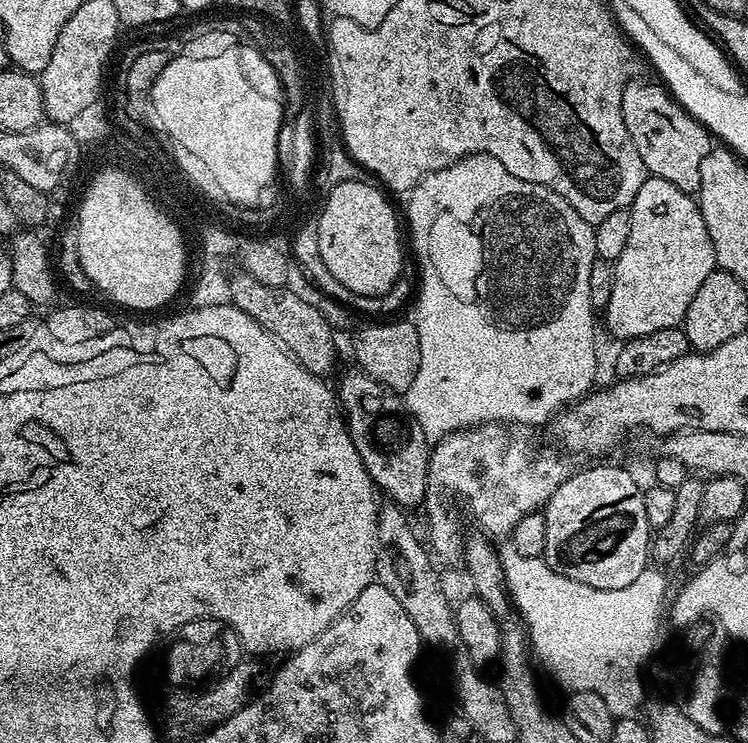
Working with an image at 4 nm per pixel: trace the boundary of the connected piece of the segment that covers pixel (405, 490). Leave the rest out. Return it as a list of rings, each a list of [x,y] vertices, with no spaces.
[[[353,370],[340,380],[338,400],[348,425],[348,435],[354,442],[372,483],[384,492],[391,503],[411,510],[425,503],[428,494],[428,458],[430,441],[409,416],[403,399],[388,391],[364,372]]]

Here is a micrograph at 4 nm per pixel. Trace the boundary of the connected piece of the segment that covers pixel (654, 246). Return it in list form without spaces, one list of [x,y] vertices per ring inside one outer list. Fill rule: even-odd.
[[[649,175],[647,179],[639,181],[640,188],[638,184],[630,201],[630,238],[626,241],[626,250],[614,261],[614,290],[610,290],[610,302],[602,312],[609,330],[620,342],[642,334],[654,334],[654,330],[677,327],[694,294],[698,294],[698,286],[706,282],[711,272],[717,271],[714,246],[699,203],[689,193],[678,190],[674,182],[666,182],[666,178]]]

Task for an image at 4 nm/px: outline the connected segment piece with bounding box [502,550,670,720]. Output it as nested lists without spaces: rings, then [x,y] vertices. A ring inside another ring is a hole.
[[[508,550],[503,553],[502,563],[509,597],[528,633],[535,659],[537,656],[542,663],[548,664],[549,674],[564,690],[598,694],[598,698],[602,698],[612,710],[613,717],[621,720],[639,717],[646,699],[638,666],[643,664],[648,648],[657,645],[654,634],[662,621],[660,598],[670,583],[669,577],[659,567],[649,566],[634,578],[634,582],[630,582],[630,586],[622,586],[622,590],[598,590],[558,574],[543,558],[522,558]]]

